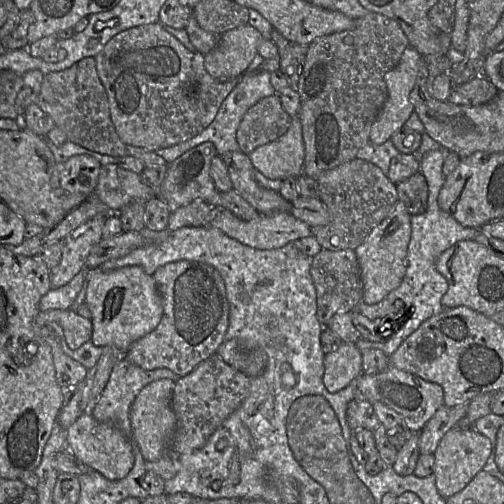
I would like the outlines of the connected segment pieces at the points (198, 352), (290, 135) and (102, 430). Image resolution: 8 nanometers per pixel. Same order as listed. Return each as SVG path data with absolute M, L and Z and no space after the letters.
M188 260L167 263L157 268L152 276L162 298L161 321L152 332L132 343L122 357L144 370L167 368L182 378L205 359L217 354L217 349L224 341L230 311L224 280L213 266Z
M299 116L291 119L286 134L257 147L249 154L249 159L266 178L284 180L300 176L303 173L305 148Z
M82 413L67 429L66 446L85 467L99 472L108 480L120 480L128 475L134 464L131 444L111 423L97 421L92 414Z

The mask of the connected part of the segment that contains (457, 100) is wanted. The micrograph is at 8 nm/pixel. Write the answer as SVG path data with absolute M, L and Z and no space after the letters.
M480 76L465 84L453 86L447 102L470 107L478 106L491 101L497 93L497 88L485 76Z

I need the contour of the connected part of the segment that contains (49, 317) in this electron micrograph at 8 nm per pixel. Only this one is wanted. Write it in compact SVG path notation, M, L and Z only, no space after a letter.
M40 310L34 321L38 327L57 323L62 328L67 346L73 350L91 340L92 322L72 310Z

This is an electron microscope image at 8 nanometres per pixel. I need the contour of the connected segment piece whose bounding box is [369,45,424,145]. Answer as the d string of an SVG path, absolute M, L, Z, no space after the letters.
M409 45L398 65L385 74L388 97L371 127L370 143L380 145L391 139L414 112L410 93L423 63L424 57Z

